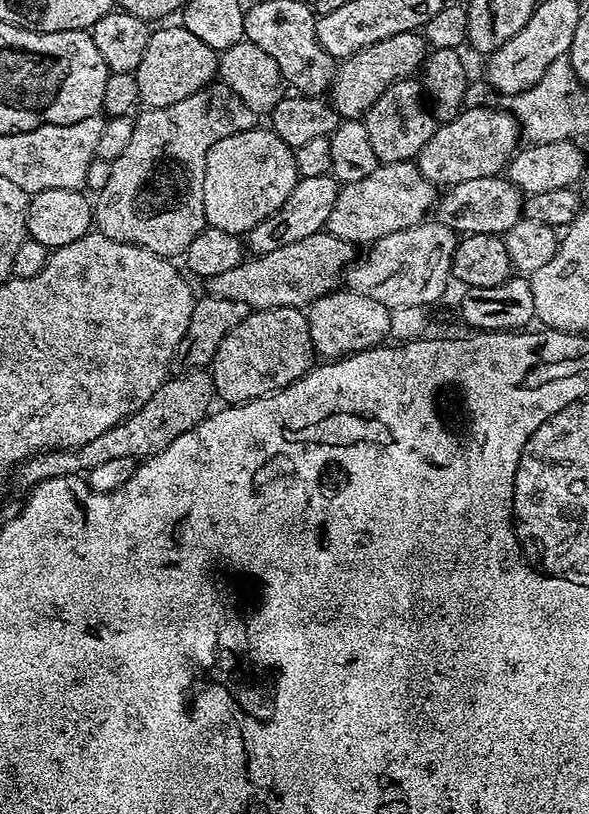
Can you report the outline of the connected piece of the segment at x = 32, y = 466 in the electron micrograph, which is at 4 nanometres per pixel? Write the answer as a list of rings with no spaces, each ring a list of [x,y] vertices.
[[[190,368],[176,375],[180,376],[169,375],[158,386],[158,390],[150,394],[150,402],[146,402],[142,410],[110,426],[106,434],[98,434],[98,438],[93,438],[77,448],[49,448],[36,452],[16,465],[10,480],[24,488],[23,490],[31,490],[50,478],[87,474],[113,458],[147,458],[166,450],[166,446],[170,446],[174,438],[186,434],[186,430],[194,430],[194,426],[204,421],[204,417],[209,415],[213,407],[212,400],[214,401],[211,371]]]

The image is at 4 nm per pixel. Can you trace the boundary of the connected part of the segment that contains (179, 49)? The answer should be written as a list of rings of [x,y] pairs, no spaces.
[[[182,26],[160,28],[157,32],[155,29],[148,37],[146,54],[142,54],[142,62],[135,73],[141,105],[148,108],[174,106],[174,102],[190,98],[190,94],[207,88],[217,79],[218,53]]]

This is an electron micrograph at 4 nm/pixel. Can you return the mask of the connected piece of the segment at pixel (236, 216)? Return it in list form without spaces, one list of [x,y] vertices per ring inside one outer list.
[[[257,126],[230,138],[222,138],[209,150],[206,158],[202,191],[207,227],[246,234],[251,228],[258,226],[262,218],[274,214],[274,210],[278,210],[278,206],[282,206],[286,198],[290,198],[290,190],[294,190],[297,179],[295,151],[271,127]]]

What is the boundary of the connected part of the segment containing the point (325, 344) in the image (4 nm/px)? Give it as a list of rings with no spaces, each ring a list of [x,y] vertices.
[[[347,290],[328,292],[308,305],[306,315],[312,347],[320,358],[352,356],[355,352],[381,347],[389,339],[389,309],[382,302],[374,302],[374,298],[366,298],[366,294]]]

